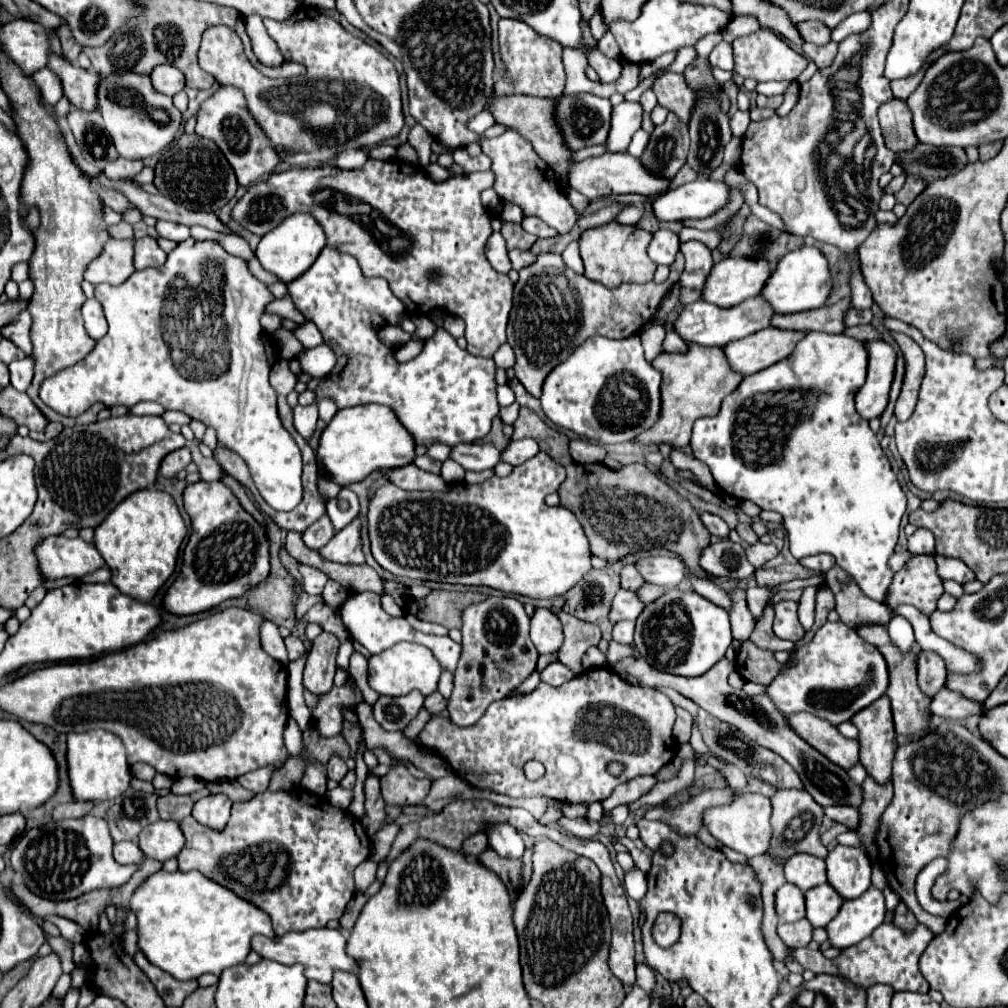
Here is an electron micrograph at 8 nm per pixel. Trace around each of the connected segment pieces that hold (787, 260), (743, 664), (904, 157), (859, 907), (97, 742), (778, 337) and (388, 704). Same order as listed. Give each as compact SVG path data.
M805 246L785 254L777 262L775 270L771 272L759 296L771 304L775 314L793 314L793 312L803 312L803 310L813 310L823 306L829 292L831 292L831 276L829 276L825 256L817 248Z
M747 642L741 646L737 660L735 660L735 668L737 672L751 682L759 682L759 684L769 684L773 682L785 668L779 664L773 656L773 652L769 650L761 650L759 646Z
M917 144L913 150L897 152L895 162L903 168L905 174L921 176L925 184L953 174L953 150L937 148L929 144Z
M869 888L857 900L843 902L839 914L825 926L833 948L849 948L867 938L885 918L885 900L881 890Z
M69 732L67 734L67 764L69 764L69 780L73 788L73 796L79 800L111 800L113 796L121 796L129 788L131 768L125 758L125 746L117 734L111 732Z
M769 326L741 340L729 342L723 352L733 372L741 376L751 376L785 360L803 336L803 332L777 330Z
M409 692L407 696L379 696L379 700L373 706L375 720L389 732L403 730L419 712L423 706L425 696L421 692Z

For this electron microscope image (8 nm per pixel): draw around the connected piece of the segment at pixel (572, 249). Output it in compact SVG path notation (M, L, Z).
M571 242L565 252L563 252L563 260L565 260L565 266L573 268L575 272L583 272L583 262L581 262L581 254L579 254L579 242Z

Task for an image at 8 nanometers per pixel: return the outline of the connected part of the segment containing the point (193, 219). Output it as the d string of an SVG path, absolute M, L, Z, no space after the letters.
M99 174L97 180L103 186L107 186L107 188L115 188L115 190L123 192L135 206L141 208L141 212L145 216L155 216L157 220L171 220L171 222L179 222L179 224L185 224L185 226L199 224L199 226L205 226L209 230L227 232L227 228L211 212L193 212L193 210L187 210L185 206L175 204L173 200L169 200L163 194L155 194L155 196L147 194L145 190L137 188L135 182L111 182L103 174Z

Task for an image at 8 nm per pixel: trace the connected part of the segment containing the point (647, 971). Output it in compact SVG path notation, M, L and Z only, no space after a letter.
M637 964L637 986L643 988L647 994L651 994L657 986L657 978L655 978L655 970L649 968L647 964Z

